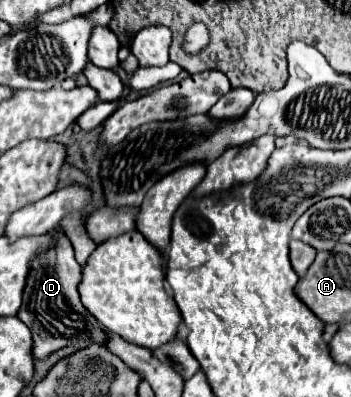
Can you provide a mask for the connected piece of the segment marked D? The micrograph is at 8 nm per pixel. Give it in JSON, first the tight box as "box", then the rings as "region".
{"box":[18,238,106,358],"region":[[[58,238],[58,248],[54,252],[48,252],[42,256],[42,260],[34,262],[34,272],[30,272],[30,282],[26,284],[26,294],[22,300],[22,308],[18,312],[18,318],[24,320],[24,324],[32,330],[34,336],[34,356],[36,358],[48,358],[52,352],[62,350],[66,346],[90,346],[100,344],[106,346],[106,330],[90,316],[90,312],[84,308],[78,284],[82,280],[82,268],[76,262],[74,256],[68,256],[68,250],[64,250],[64,238]]]}

